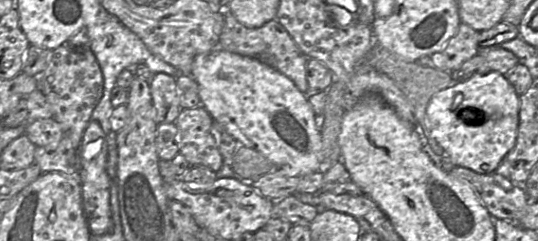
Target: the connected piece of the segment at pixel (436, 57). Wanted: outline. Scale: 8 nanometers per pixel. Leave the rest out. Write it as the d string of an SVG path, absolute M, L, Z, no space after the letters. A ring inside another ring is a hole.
M460 23L457 33L443 48L431 55L434 67L453 72L479 51L479 32L465 23Z

